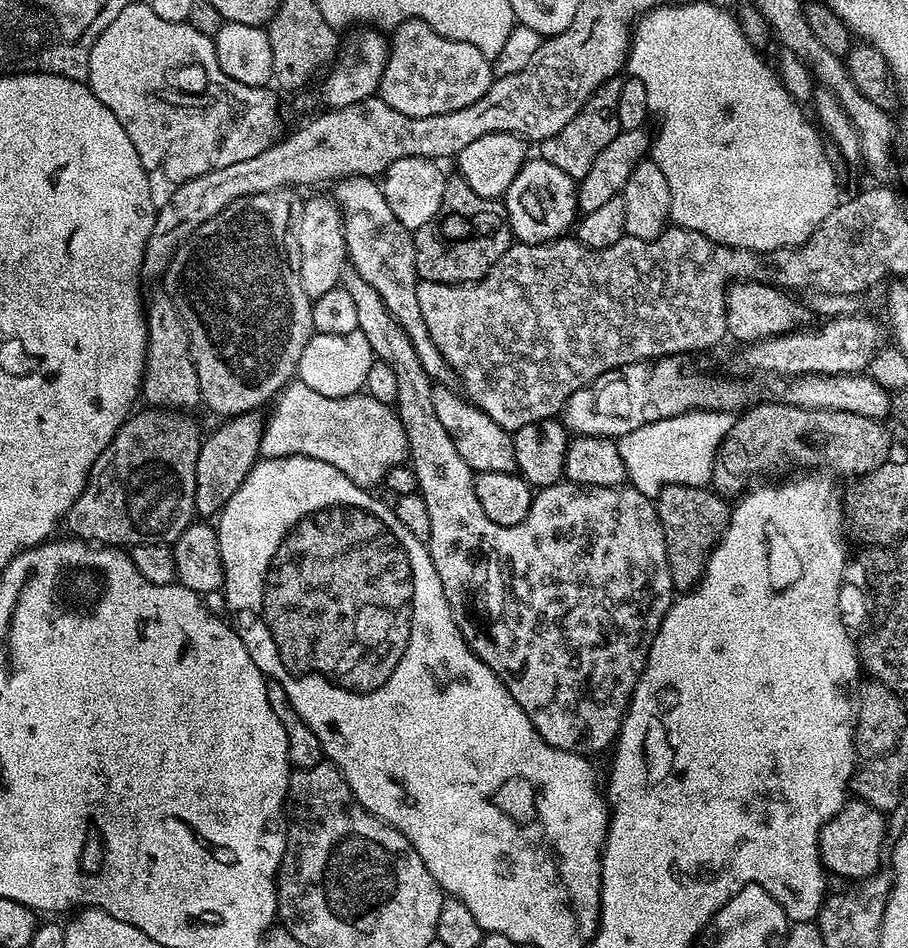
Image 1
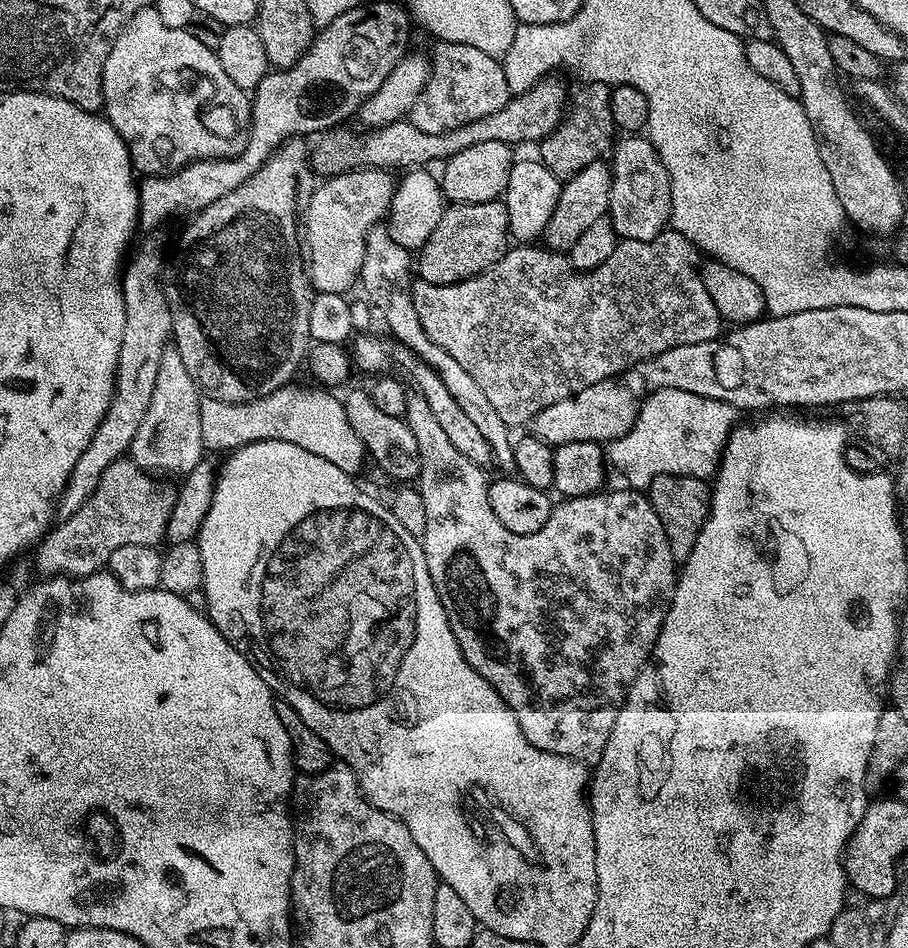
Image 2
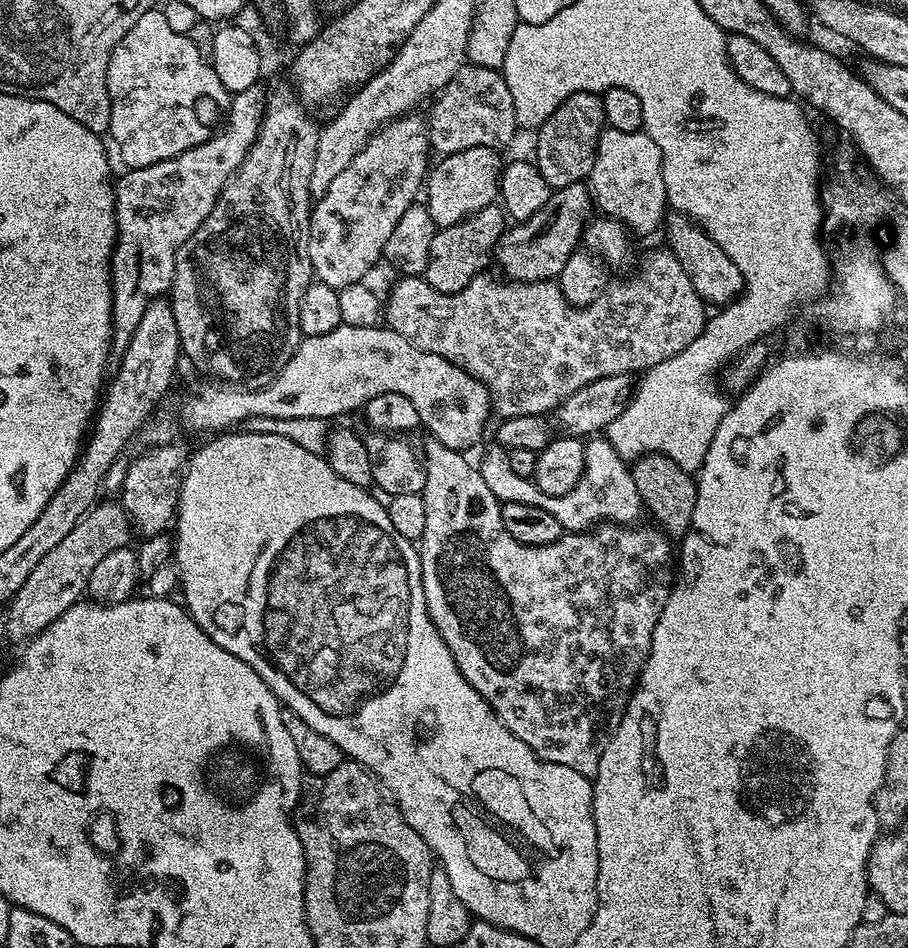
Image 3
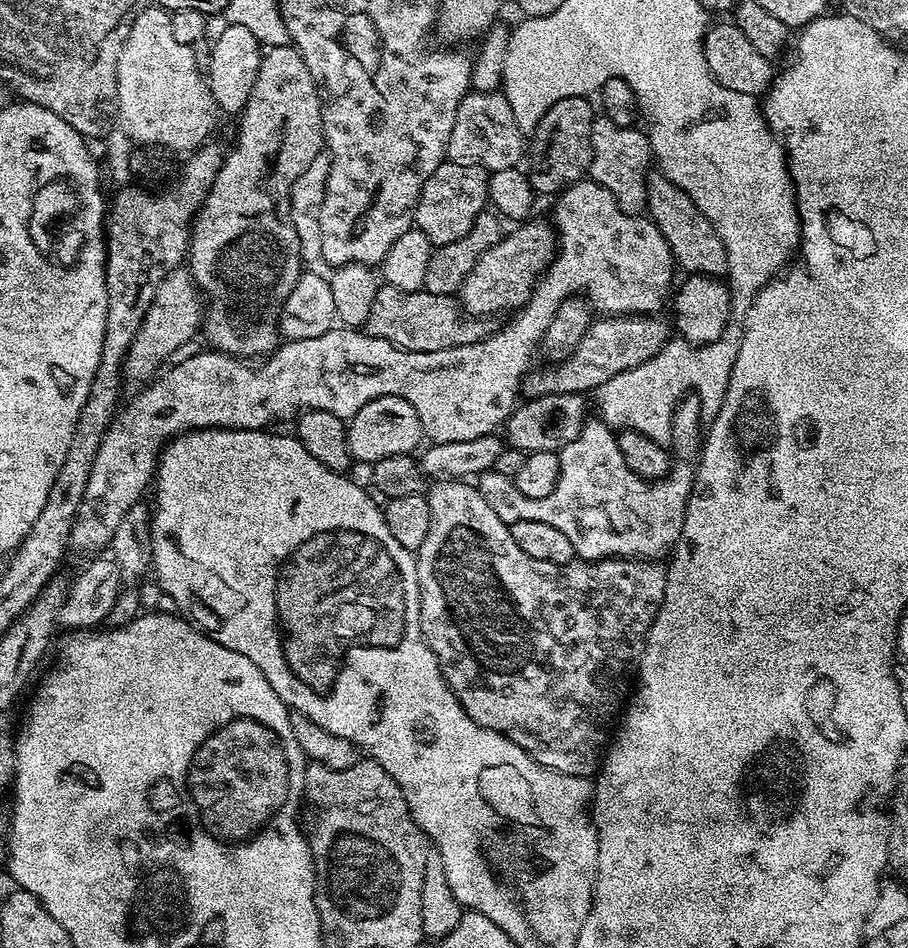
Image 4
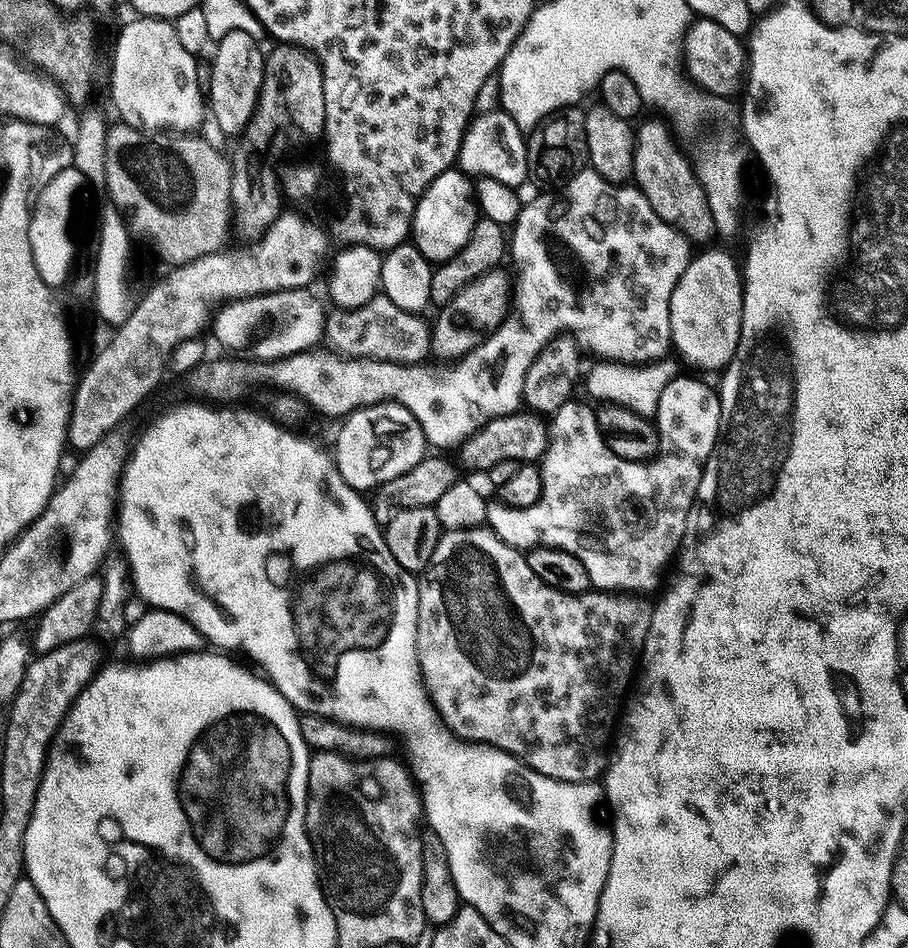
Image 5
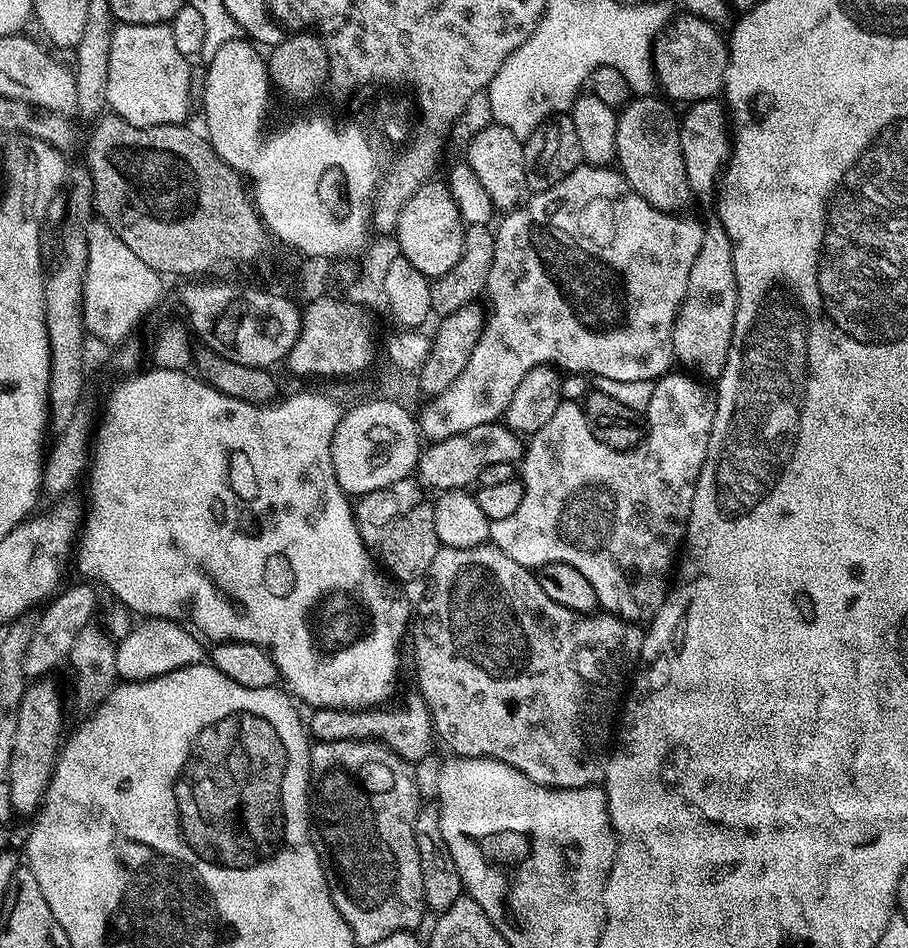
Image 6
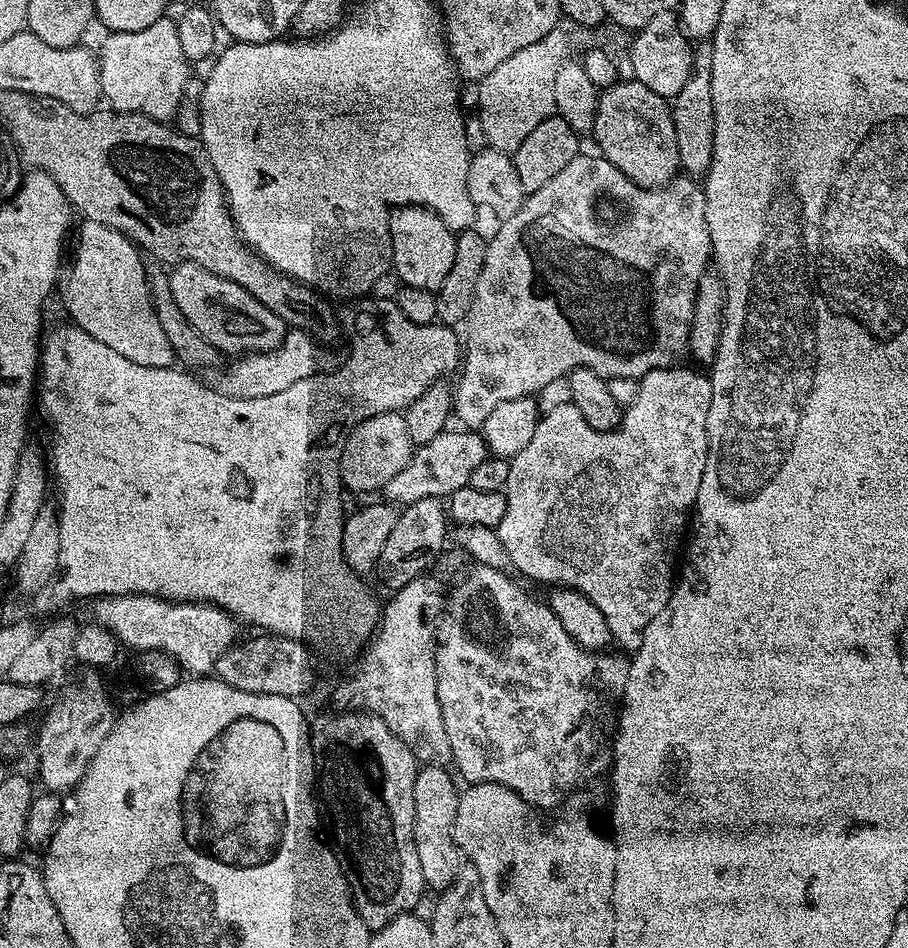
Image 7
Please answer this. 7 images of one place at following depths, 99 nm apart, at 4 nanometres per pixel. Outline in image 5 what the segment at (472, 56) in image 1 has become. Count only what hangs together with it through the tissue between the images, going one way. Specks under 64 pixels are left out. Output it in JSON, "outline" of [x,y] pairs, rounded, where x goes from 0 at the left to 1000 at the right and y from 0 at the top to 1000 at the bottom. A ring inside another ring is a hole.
{"outline":[[[554,116],[521,121],[507,151],[506,180],[521,188],[544,188],[557,196],[572,199],[573,193],[583,189],[581,149],[578,140],[568,132],[566,124]]]}

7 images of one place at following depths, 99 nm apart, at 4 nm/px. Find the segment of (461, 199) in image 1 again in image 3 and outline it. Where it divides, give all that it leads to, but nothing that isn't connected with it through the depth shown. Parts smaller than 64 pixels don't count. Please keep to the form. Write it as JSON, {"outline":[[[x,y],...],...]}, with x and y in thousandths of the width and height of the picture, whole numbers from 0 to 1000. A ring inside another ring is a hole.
{"outline":[[[544,214],[511,229],[509,234],[504,234],[500,238],[491,238],[480,243],[477,247],[477,254],[474,255],[472,275],[469,276],[469,283],[466,287],[467,296],[474,302],[478,302],[478,306],[483,308],[509,306],[522,292],[530,290],[536,284],[533,282],[537,277],[543,277],[547,257],[551,256],[551,252],[554,251],[557,242],[555,232],[557,233],[557,225],[554,218],[550,214]]]}

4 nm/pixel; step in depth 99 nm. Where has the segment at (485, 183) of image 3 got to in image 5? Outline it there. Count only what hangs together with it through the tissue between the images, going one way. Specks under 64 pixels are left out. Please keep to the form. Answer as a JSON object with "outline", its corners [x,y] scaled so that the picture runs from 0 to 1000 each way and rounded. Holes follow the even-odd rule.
{"outline":[[[494,179],[482,184],[474,196],[458,212],[454,227],[452,253],[477,280],[490,278],[518,251],[526,231],[524,196],[521,187],[506,179]]]}

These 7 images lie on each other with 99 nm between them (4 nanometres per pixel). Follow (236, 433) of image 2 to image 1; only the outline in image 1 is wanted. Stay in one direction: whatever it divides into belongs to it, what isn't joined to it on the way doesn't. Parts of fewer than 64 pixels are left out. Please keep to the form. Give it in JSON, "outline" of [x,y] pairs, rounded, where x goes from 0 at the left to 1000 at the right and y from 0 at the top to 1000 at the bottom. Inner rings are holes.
{"outline":[[[329,401],[309,410],[292,442],[285,480],[290,484],[333,481],[368,492],[396,515],[411,516],[428,495],[449,482],[446,455],[435,431],[403,414],[381,419],[355,417]]]}

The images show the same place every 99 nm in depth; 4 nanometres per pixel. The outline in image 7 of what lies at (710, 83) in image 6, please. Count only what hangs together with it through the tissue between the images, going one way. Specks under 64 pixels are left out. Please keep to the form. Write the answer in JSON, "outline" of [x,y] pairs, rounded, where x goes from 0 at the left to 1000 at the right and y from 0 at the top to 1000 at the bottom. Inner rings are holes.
{"outline":[[[743,12],[724,15],[711,23],[709,30],[697,37],[692,68],[696,71],[695,83],[700,84],[720,99],[742,103],[762,80],[763,47],[756,41]]]}

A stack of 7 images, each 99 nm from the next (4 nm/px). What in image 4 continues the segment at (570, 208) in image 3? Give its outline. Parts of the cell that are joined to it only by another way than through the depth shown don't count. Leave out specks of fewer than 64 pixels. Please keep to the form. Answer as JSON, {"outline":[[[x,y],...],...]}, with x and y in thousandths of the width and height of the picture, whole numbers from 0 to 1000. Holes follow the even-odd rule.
{"outline":[[[583,231],[564,244],[558,244],[553,252],[535,264],[523,277],[522,284],[504,309],[504,320],[520,335],[534,335],[545,329],[572,327],[580,321],[595,292],[612,271],[615,250],[611,239],[604,233]]]}

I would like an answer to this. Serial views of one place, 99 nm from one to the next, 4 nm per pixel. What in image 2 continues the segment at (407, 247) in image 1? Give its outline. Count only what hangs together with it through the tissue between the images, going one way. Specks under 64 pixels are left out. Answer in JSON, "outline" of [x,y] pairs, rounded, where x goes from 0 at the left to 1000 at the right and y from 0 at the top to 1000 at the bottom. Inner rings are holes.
{"outline":[[[423,238],[409,241],[405,245],[405,258],[403,268],[399,272],[399,285],[394,296],[395,303],[401,303],[403,316],[405,321],[416,330],[421,336],[427,341],[427,346],[432,349],[431,358],[437,359],[441,363],[446,363],[448,370],[458,379],[464,380],[466,384],[472,384],[474,387],[487,399],[487,407],[496,411],[496,418],[504,428],[509,428],[509,434],[522,449],[526,449],[526,455],[531,457],[531,462],[535,462],[535,470],[540,470],[542,484],[545,493],[551,493],[552,499],[559,500],[566,495],[566,483],[564,482],[565,465],[559,464],[562,448],[553,445],[548,432],[535,420],[534,414],[509,390],[508,384],[500,382],[487,365],[475,359],[465,348],[465,340],[460,335],[460,327],[456,327],[456,314],[454,313],[454,297],[456,294],[456,270],[453,265],[444,262],[431,250],[428,242]]]}

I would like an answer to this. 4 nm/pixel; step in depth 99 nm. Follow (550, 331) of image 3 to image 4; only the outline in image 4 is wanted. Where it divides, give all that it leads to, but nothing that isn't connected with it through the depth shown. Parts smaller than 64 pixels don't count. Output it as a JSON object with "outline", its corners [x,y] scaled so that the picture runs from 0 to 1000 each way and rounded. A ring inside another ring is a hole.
{"outline":[[[423,297],[417,301],[412,314],[403,349],[407,354],[415,354],[453,371],[472,371],[526,362],[535,350],[529,342],[532,341],[528,336],[512,332],[497,312],[483,312],[466,306],[448,308]],[[670,331],[664,335],[653,336],[641,361],[629,371],[626,379],[616,381],[611,386],[604,386],[608,388],[599,388],[596,392],[583,391],[575,406],[576,417],[585,420],[624,414],[648,416],[662,409],[667,402],[676,399],[676,395],[685,395],[689,390],[698,390],[698,386],[707,386],[707,382],[716,382],[716,378],[729,370],[738,358],[736,342],[726,338],[727,335],[722,331]]]}

